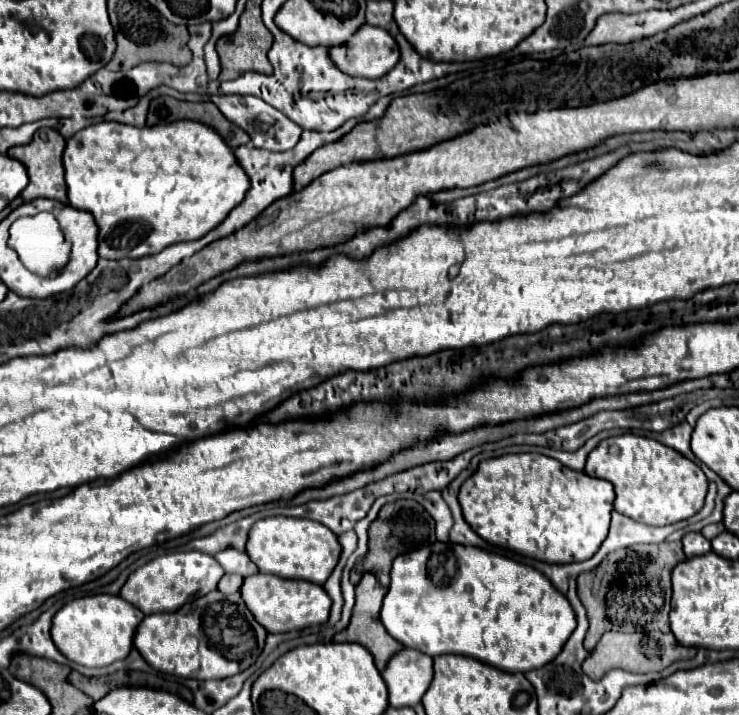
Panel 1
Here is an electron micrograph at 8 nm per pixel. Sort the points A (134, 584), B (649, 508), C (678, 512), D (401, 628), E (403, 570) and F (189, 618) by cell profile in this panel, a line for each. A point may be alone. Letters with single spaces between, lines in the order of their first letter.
A
B C
D E
F

